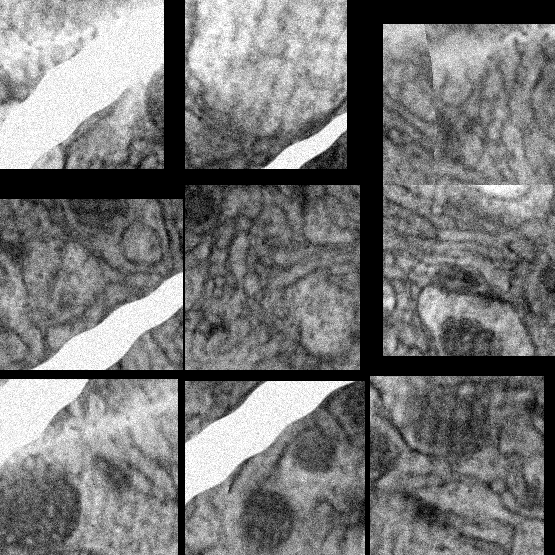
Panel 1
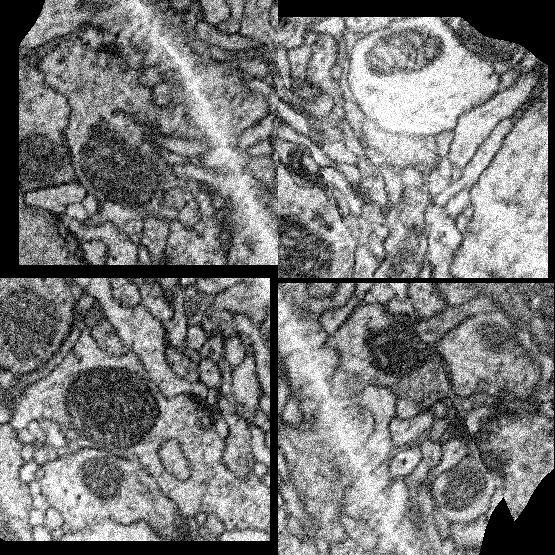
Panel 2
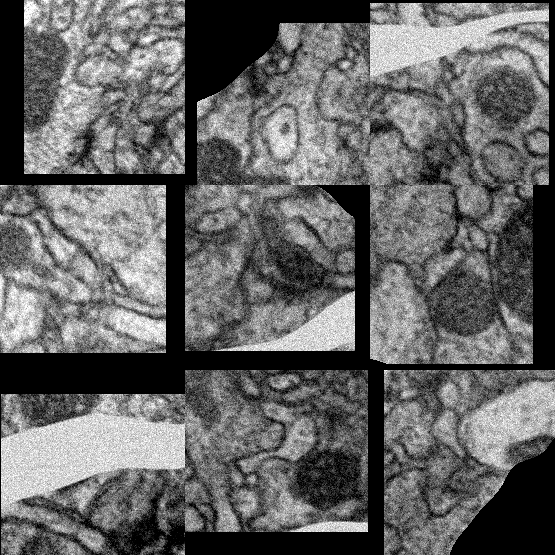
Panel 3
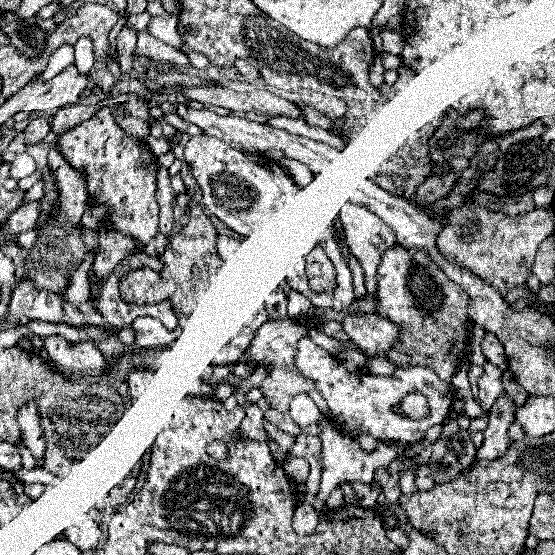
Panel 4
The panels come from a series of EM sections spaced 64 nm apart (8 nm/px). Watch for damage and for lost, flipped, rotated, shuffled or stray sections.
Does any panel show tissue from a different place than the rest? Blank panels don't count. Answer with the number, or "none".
none

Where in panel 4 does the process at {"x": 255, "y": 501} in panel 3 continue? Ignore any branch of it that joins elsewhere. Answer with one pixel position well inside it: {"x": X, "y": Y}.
{"x": 374, "y": 334}

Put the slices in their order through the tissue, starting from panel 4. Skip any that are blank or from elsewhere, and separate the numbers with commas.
4, 1, 2, 3

